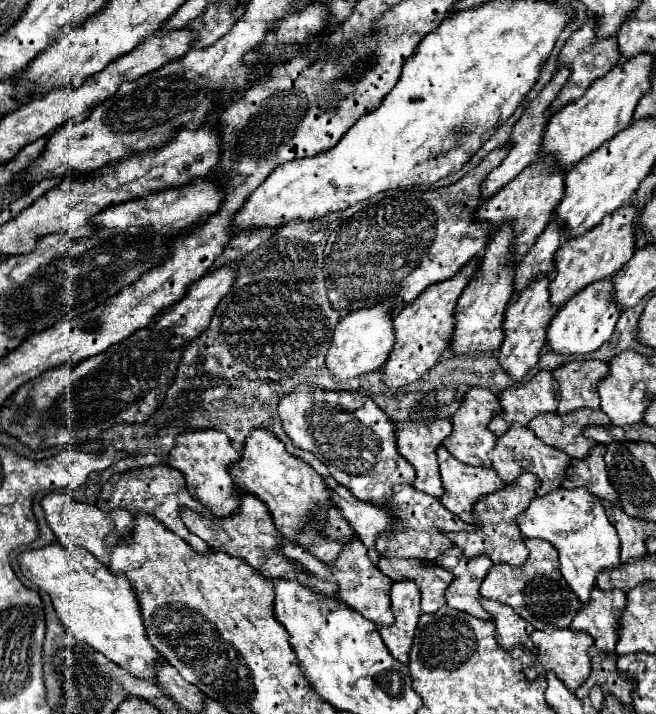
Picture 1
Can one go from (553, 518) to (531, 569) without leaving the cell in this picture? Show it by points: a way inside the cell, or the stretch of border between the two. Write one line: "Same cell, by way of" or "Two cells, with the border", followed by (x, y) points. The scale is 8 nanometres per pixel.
Two cells, with the border (523, 537), (541, 538), (542, 540), (547, 540), (556, 548), (560, 572), (566, 579), (568, 586), (579, 598), (581, 604)

